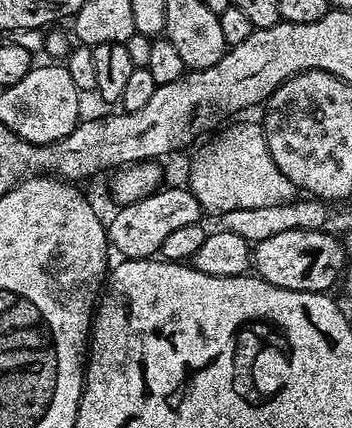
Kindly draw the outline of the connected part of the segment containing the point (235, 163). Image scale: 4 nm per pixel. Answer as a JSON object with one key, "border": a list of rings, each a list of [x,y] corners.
{"border":[[[245,122],[242,126],[233,126],[222,138],[217,138],[197,159],[189,170],[187,189],[199,200],[202,211],[206,215],[220,216],[239,208],[264,208],[271,205],[286,205],[295,198],[295,187],[291,180],[279,170],[279,164],[271,158],[267,148],[265,131],[260,125]]]}

